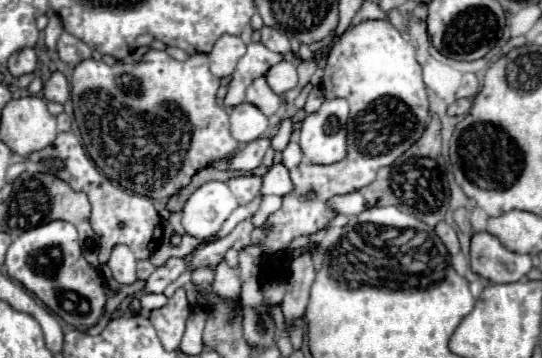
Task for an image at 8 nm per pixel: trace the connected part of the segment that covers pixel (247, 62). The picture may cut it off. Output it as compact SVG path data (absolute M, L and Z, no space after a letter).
M250 42L246 54L240 58L240 62L238 62L238 66L236 66L236 70L230 78L228 92L226 92L226 98L224 98L224 106L232 108L232 106L242 104L246 88L252 84L252 80L264 76L282 58L284 58L282 54L270 52L264 44Z

